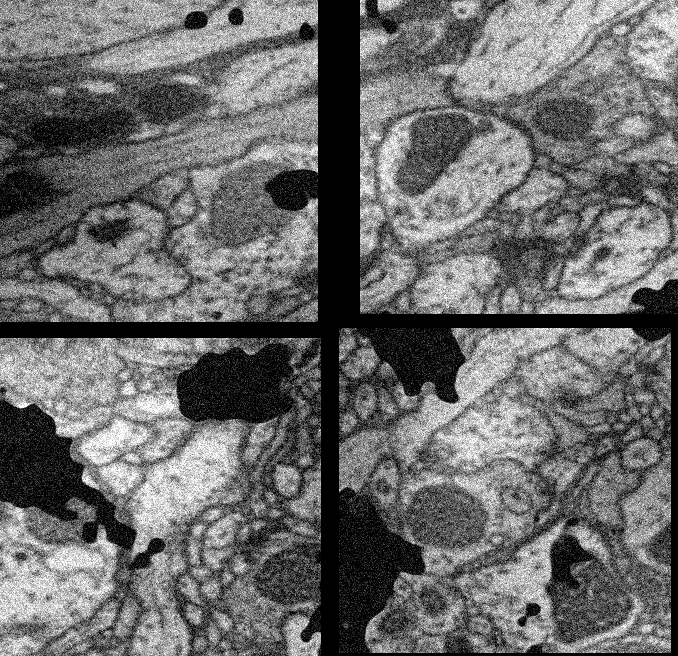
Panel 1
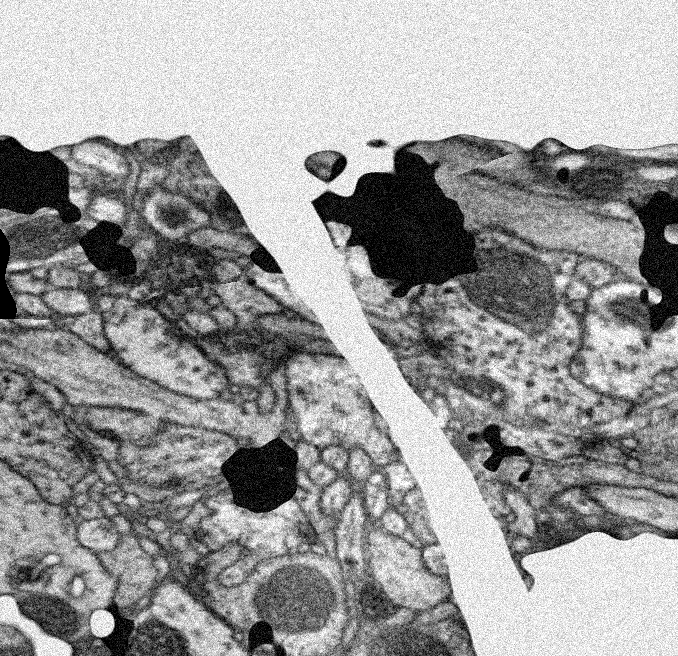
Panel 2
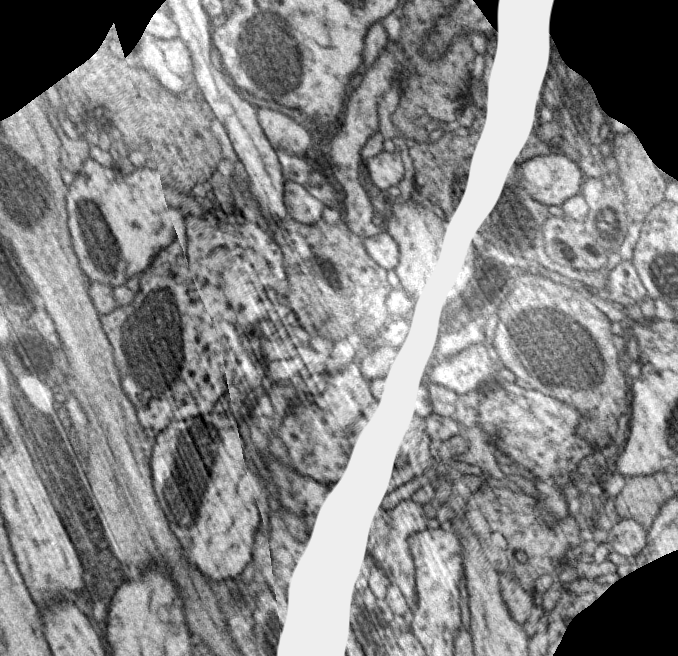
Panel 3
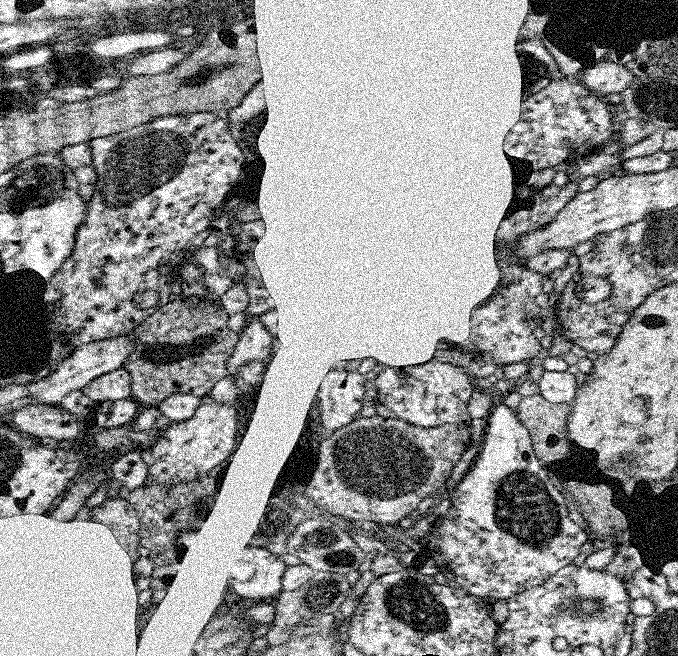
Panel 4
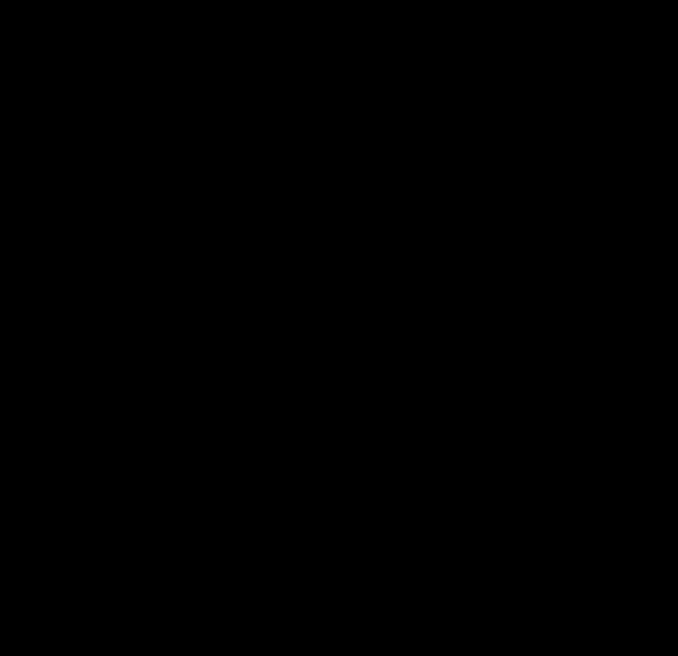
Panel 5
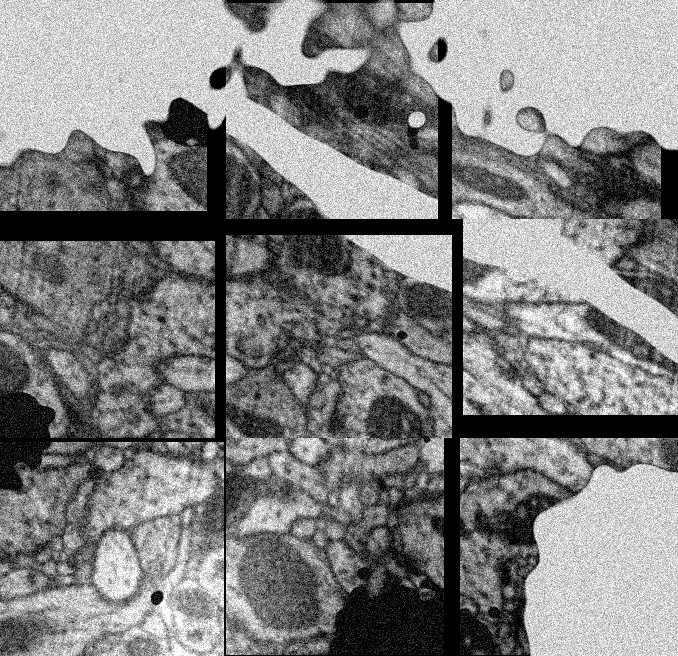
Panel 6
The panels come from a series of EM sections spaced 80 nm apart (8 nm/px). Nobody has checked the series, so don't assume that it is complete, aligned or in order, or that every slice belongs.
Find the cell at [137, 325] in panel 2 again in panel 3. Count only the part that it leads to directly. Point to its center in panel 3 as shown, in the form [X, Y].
[435, 619]

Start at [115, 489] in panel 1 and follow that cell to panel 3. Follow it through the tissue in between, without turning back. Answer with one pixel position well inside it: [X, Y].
[284, 132]

